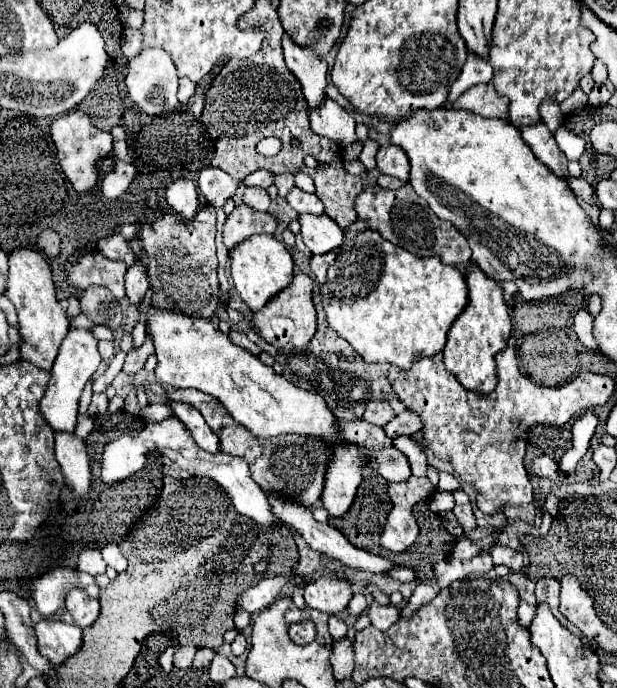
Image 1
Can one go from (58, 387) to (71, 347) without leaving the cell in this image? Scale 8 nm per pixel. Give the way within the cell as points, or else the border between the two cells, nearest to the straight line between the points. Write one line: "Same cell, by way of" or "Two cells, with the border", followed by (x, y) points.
Same cell, by way of (69, 368)

